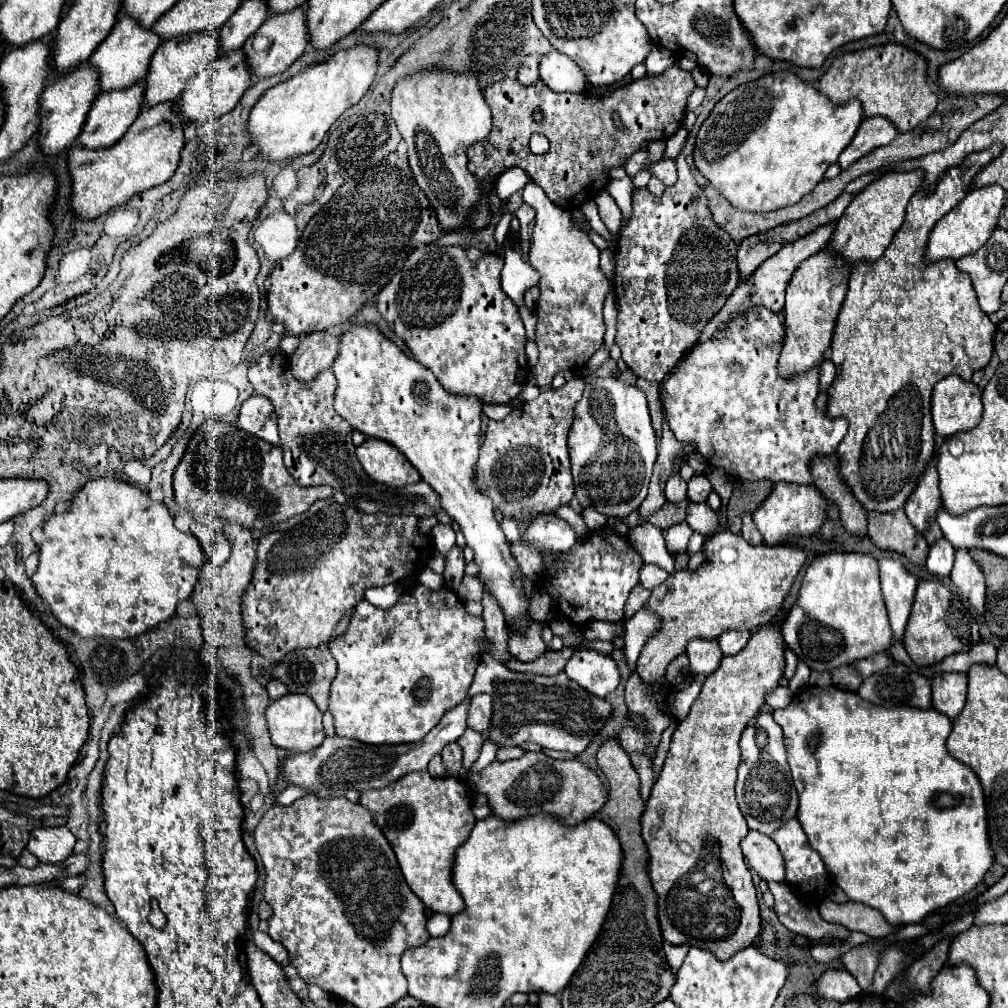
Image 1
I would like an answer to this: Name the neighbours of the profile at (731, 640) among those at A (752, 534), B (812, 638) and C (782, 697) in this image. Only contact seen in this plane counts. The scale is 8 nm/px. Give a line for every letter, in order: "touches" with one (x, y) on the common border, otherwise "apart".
A: apart
B: apart
C: apart

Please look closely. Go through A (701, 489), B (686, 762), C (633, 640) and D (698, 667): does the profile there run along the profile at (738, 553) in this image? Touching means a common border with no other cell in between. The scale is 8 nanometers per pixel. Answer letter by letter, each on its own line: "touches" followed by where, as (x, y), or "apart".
A: apart
B: touches (764, 625)
C: touches (651, 636)
D: touches (698, 637)

